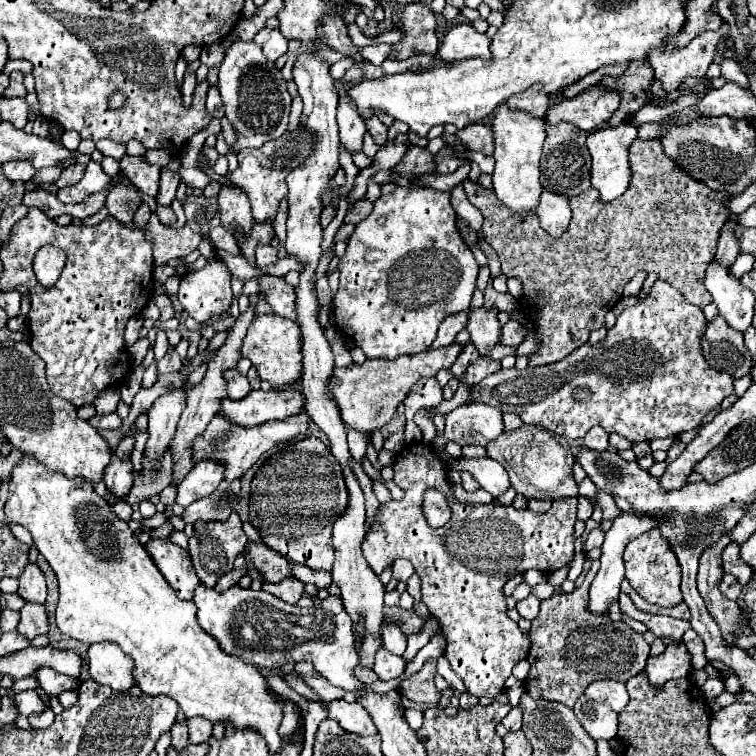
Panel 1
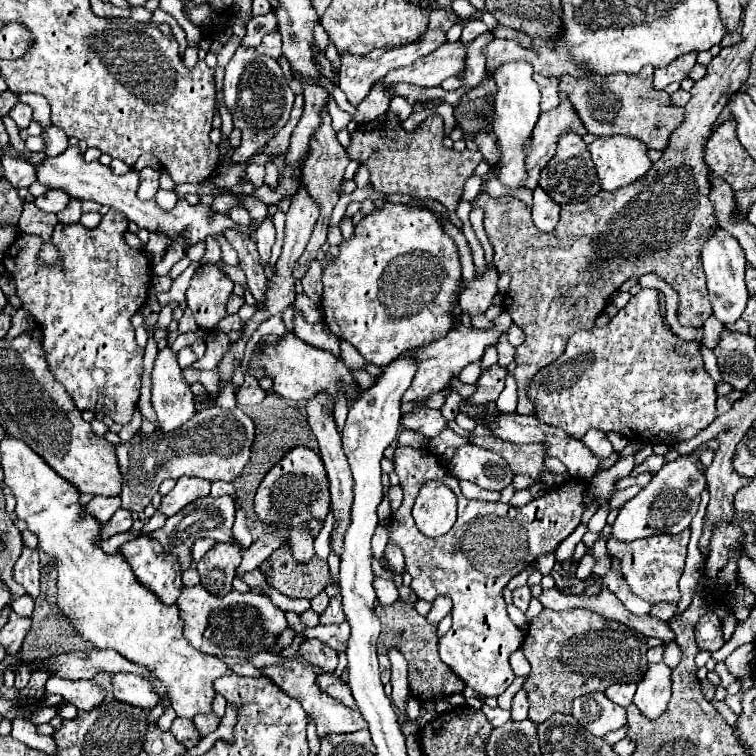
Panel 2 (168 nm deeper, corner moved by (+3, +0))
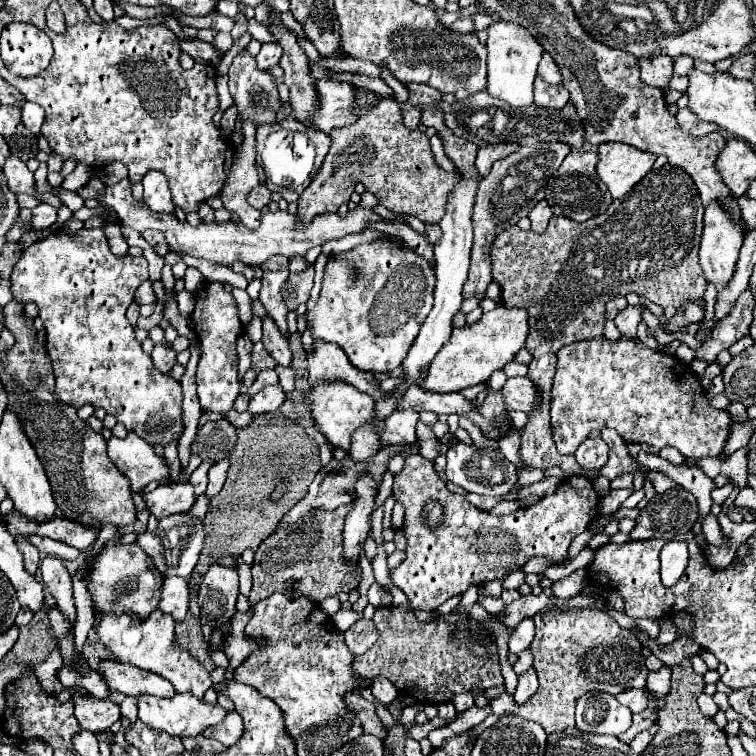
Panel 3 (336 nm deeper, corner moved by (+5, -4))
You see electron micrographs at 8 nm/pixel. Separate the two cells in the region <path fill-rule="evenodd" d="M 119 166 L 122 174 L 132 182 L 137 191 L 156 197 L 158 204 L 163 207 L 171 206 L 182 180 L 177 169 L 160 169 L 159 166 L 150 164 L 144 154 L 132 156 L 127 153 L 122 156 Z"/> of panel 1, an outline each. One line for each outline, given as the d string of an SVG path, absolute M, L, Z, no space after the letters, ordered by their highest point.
M125 153L120 160L120 170L137 191L142 191L148 196L157 197L159 194L159 180L161 169L150 164L143 155L132 156Z
M166 167L161 169L161 175L159 180L159 194L157 194L156 200L158 204L163 207L171 206L172 200L176 197L176 192L179 184L181 183L182 178L177 172L177 169L169 169Z

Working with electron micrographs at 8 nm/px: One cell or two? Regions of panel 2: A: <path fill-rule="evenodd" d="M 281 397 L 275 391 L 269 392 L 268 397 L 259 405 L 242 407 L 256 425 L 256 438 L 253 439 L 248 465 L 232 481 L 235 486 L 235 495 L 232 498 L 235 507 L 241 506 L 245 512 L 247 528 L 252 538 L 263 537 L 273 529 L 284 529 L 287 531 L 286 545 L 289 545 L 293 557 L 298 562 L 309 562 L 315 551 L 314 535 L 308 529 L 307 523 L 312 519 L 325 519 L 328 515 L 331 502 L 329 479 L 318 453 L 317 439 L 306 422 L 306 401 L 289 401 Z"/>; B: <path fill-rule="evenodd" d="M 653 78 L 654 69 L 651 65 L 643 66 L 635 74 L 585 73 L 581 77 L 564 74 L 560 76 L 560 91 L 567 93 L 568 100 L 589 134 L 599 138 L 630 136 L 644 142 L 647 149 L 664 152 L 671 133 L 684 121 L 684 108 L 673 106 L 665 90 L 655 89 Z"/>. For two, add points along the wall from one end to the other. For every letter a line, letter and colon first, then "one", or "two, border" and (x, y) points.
A: two, border (317, 451), (305, 445), (292, 447), (261, 479), (253, 508), (260, 519), (274, 528)
B: one

